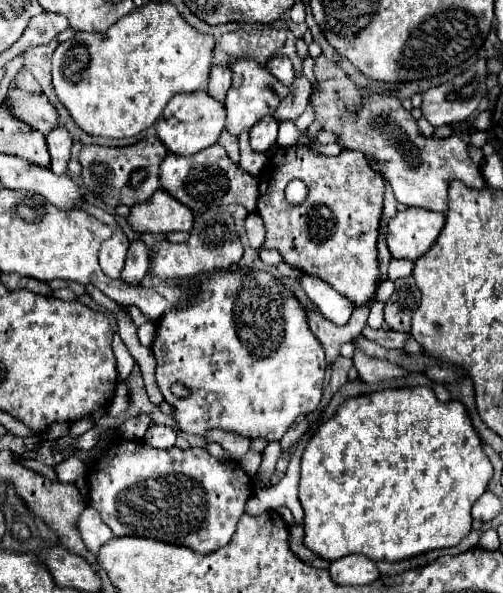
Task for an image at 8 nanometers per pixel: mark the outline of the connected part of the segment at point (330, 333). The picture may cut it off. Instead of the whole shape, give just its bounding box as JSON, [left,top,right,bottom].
[307,294,375,362]

